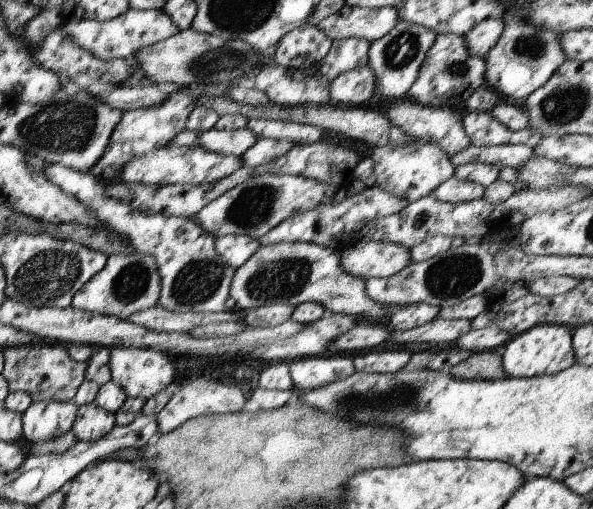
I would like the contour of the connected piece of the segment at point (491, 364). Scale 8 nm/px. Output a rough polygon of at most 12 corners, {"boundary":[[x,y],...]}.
{"boundary":[[500,350],[471,352],[452,377],[502,379]]}

